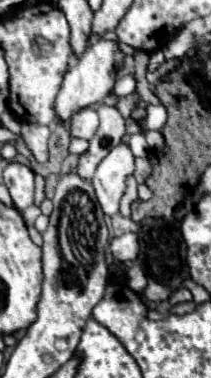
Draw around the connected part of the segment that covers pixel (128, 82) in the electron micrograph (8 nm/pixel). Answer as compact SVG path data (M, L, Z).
M124 75L124 77L120 77L120 79L116 81L116 87L112 89L112 95L114 95L114 97L126 97L126 95L134 93L134 89L136 89L134 77Z

